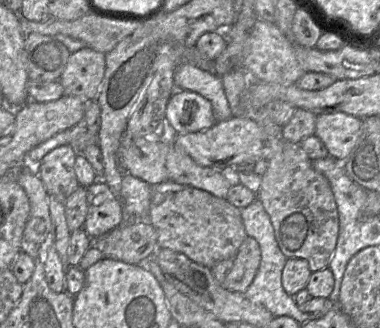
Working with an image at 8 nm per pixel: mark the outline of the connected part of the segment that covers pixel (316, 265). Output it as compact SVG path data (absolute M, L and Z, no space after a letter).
M284 141L282 149L272 158L267 160L267 169L266 172L261 176L261 186L258 193L256 194L256 199L259 199L262 202L265 211L269 215L272 226L274 228L274 234L275 234L277 244L280 250L282 251L282 253L287 257L287 259L300 258L306 260L308 262L309 269L311 272L316 272L328 267L330 260L333 256L333 253L335 251L335 247L338 239L338 233L339 233L339 215L337 211L337 205L329 181L324 175L317 172L312 167L312 160L302 149L300 144Z

